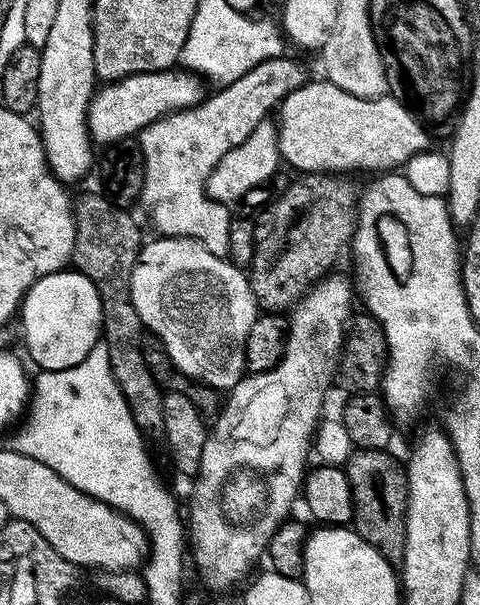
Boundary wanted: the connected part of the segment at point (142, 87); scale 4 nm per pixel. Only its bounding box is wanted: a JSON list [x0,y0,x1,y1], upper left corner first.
[90,68,204,144]

